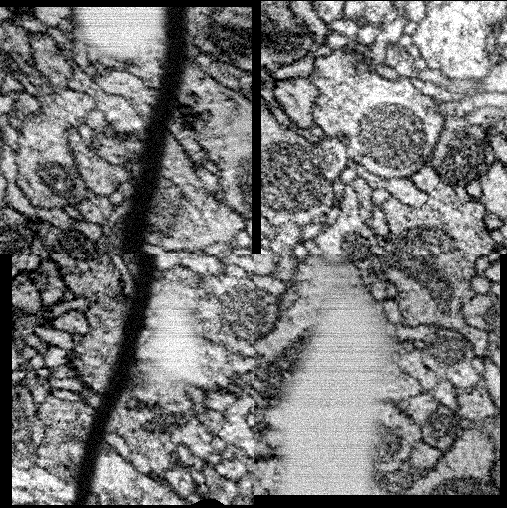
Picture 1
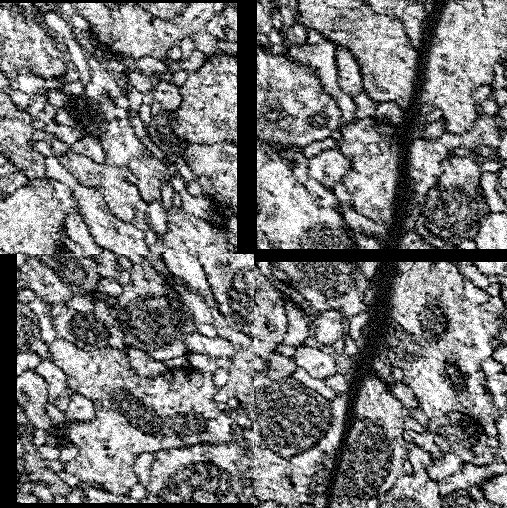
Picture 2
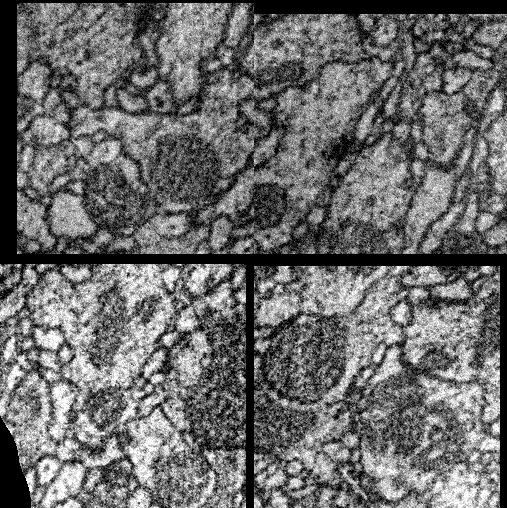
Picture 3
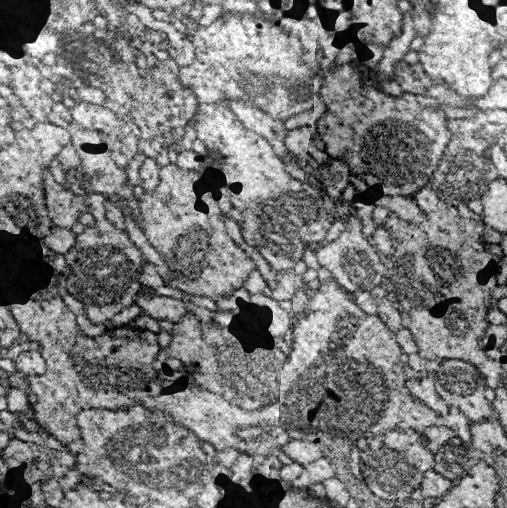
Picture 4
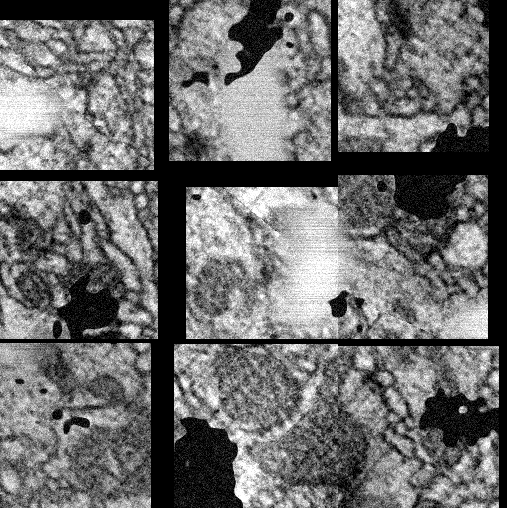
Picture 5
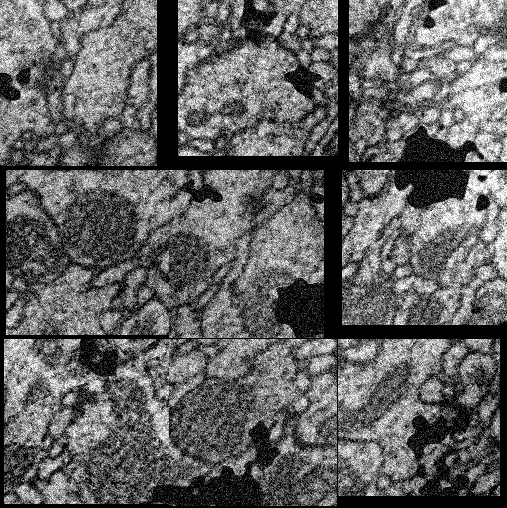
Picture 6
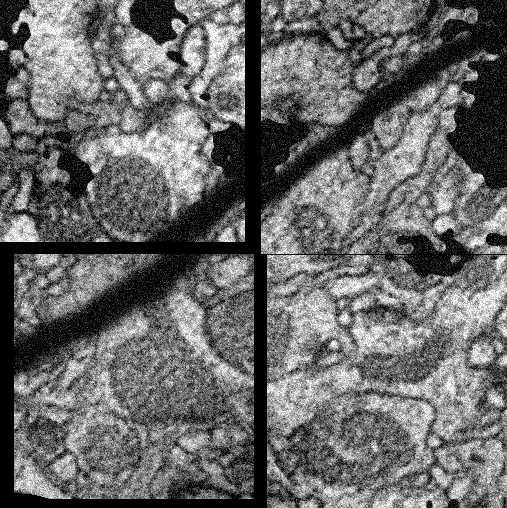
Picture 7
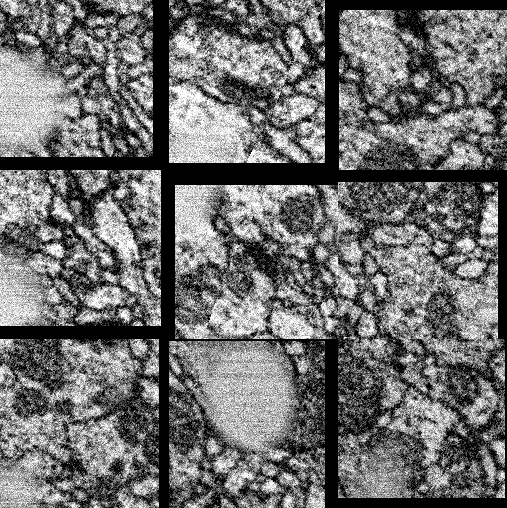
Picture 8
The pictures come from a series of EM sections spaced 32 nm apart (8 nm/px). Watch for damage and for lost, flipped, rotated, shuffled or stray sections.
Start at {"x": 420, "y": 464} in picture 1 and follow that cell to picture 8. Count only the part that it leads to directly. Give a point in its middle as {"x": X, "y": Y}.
{"x": 438, "y": 479}

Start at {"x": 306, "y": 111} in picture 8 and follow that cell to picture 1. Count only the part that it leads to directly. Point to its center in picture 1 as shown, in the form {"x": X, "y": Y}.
{"x": 297, "y": 95}

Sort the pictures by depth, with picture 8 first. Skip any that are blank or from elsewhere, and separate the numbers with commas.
8, 3, 5, 6, 2, 7, 4, 1

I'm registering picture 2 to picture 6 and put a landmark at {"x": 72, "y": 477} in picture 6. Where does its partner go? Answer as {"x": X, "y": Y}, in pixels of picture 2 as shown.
{"x": 403, "y": 452}

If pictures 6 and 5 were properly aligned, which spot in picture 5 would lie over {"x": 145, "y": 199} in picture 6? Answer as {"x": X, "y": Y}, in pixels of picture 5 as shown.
{"x": 325, "y": 152}

